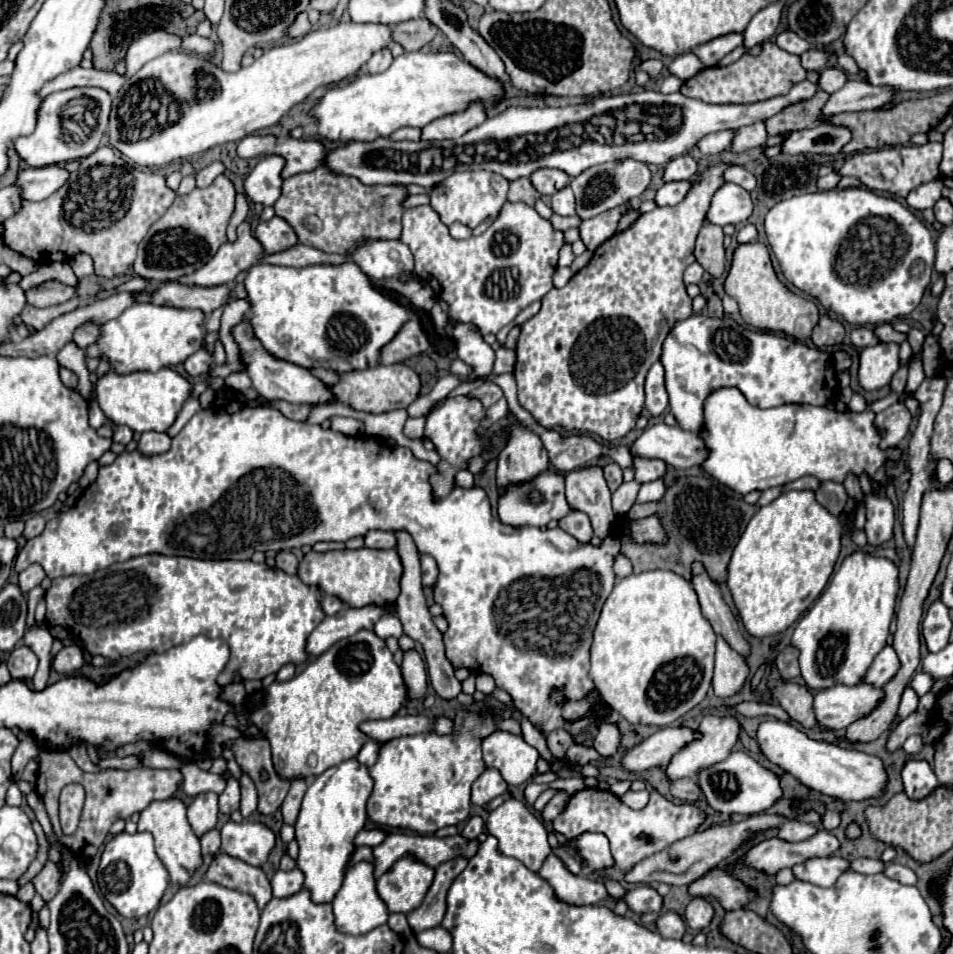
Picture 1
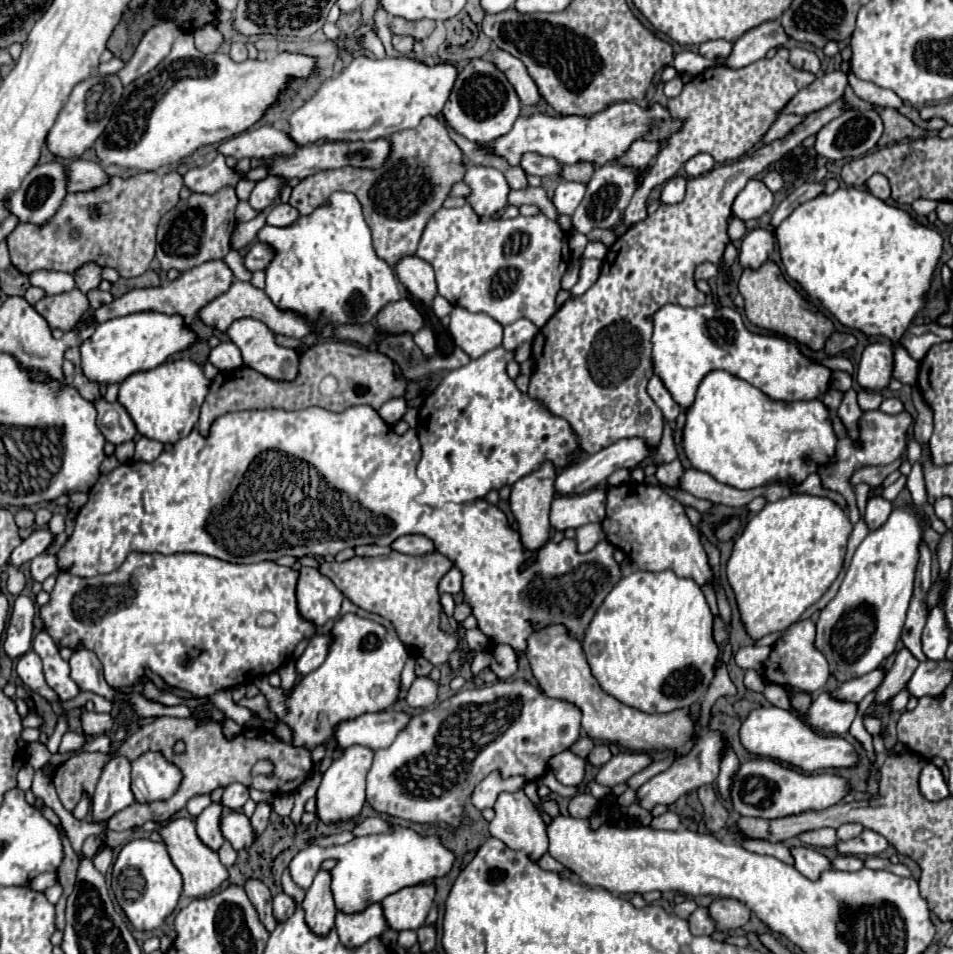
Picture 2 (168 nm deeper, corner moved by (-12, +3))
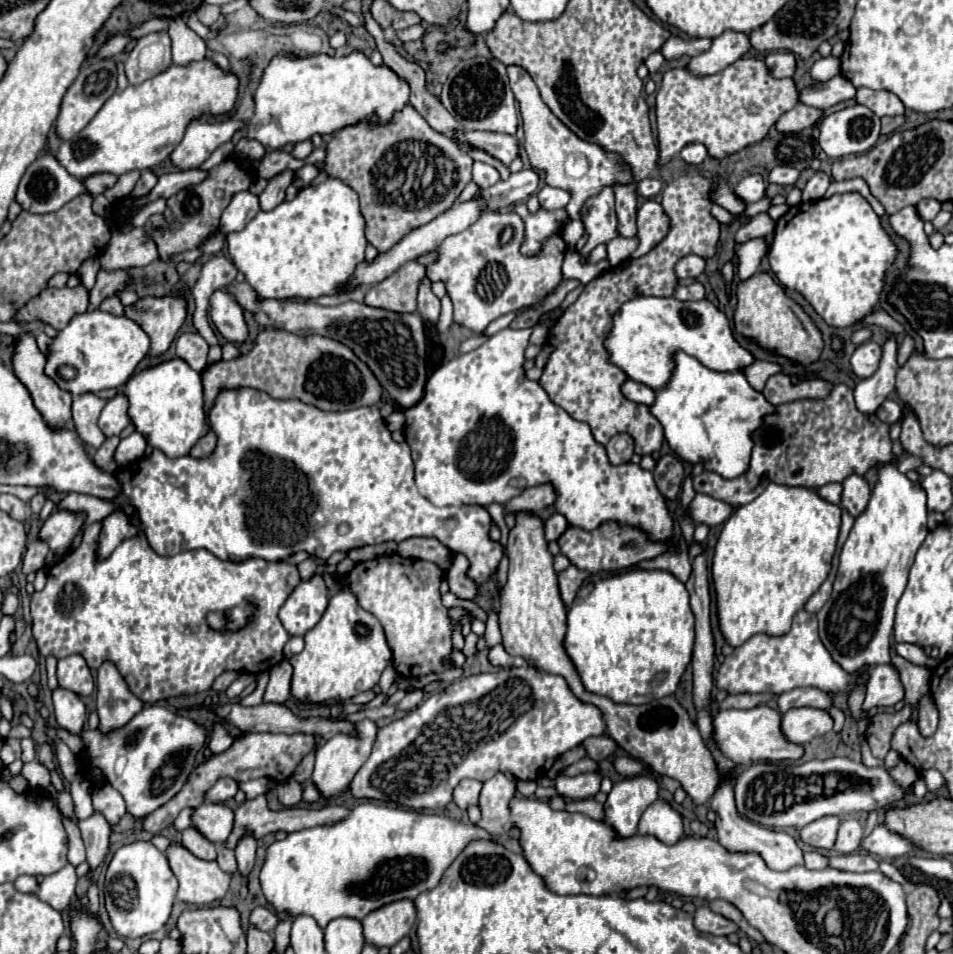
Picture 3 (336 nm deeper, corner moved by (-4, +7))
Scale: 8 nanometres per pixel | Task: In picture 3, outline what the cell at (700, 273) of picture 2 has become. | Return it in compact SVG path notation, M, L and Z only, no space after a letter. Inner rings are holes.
M687 254L675 264L677 278L697 278L705 272L705 260L697 254Z

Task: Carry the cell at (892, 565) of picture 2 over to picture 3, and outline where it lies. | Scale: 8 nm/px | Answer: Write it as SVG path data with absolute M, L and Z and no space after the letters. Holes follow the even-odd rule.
M883 464L877 472L877 482L871 490L867 508L855 518L855 524L841 548L839 568L833 582L833 592L827 604L817 612L819 618L819 636L827 646L829 654L845 668L859 670L865 664L891 664L891 626L895 620L895 602L907 586L907 574L911 562L915 560L915 550L919 542L927 536L927 506L925 490L919 482L909 480L895 464Z

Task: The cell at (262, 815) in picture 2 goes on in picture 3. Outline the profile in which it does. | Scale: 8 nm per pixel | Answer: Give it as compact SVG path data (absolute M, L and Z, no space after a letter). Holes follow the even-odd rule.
M251 836L243 838L243 842L239 842L239 846L235 848L235 856L237 856L237 864L239 864L239 874L241 876L249 876L249 872L253 870L255 848L257 848L257 842Z

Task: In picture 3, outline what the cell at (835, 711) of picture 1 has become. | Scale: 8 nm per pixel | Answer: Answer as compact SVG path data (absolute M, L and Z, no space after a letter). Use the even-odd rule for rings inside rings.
M789 710L781 716L783 736L799 746L805 746L815 736L823 736L833 728L833 718L825 710Z

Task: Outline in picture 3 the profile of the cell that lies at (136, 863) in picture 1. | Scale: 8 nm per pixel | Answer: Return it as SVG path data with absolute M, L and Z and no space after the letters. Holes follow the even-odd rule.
M133 842L121 846L107 868L105 878L105 908L113 930L123 938L143 938L161 930L173 908L177 894L177 878L173 876L167 856L151 842Z

